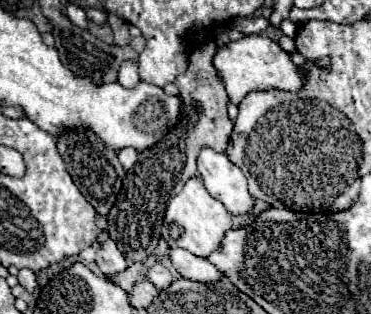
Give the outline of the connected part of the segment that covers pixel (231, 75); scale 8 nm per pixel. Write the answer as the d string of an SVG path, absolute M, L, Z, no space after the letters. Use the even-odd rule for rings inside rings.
M247 35L239 41L227 43L223 49L219 49L215 53L213 67L219 71L219 77L225 83L227 95L229 95L231 103L235 103L235 105L239 105L241 99L251 91L269 91L269 89L299 91L305 83L305 75L291 61L291 55L285 53L275 41L271 41L263 35Z

